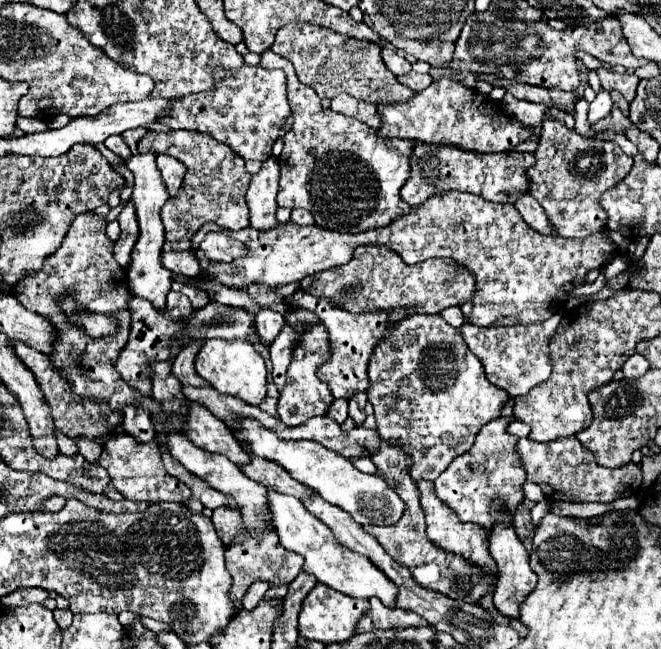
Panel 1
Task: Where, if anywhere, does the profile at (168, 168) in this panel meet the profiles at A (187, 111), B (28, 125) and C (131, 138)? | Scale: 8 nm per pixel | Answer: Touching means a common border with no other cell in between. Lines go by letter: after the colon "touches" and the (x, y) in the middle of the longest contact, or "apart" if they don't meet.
A: apart
B: apart
C: apart

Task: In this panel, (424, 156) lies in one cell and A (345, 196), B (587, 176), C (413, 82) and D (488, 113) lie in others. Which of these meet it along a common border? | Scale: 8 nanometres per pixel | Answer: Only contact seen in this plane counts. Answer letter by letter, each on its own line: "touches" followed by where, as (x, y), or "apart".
A: touches (407, 180)
B: touches (528, 169)
C: apart
D: touches (483, 153)

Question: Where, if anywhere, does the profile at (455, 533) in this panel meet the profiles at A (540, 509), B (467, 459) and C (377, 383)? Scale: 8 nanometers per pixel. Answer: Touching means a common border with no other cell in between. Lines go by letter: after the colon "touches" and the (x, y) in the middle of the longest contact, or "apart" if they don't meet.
A: apart
B: touches (455, 511)
C: touches (425, 479)

